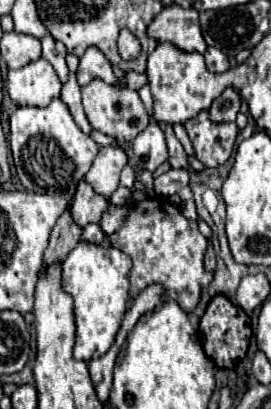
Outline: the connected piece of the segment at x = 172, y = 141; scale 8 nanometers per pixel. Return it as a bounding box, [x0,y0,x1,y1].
[165,126,191,170]

